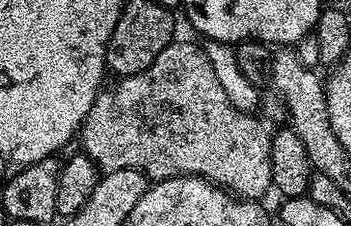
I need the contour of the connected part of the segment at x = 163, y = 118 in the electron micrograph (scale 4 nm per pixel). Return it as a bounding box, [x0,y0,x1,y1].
[79,40,273,200]

